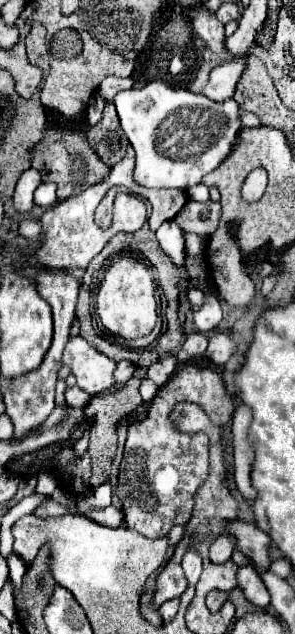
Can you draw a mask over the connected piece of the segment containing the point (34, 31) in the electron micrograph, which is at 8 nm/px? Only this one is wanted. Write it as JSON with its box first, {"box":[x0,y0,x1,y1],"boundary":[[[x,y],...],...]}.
{"box":[27,23,47,53],"boundary":[[[33,23],[29,35],[27,35],[27,51],[35,51],[35,53],[41,53],[41,51],[47,51],[47,43],[45,43],[45,27],[41,23]]]}

